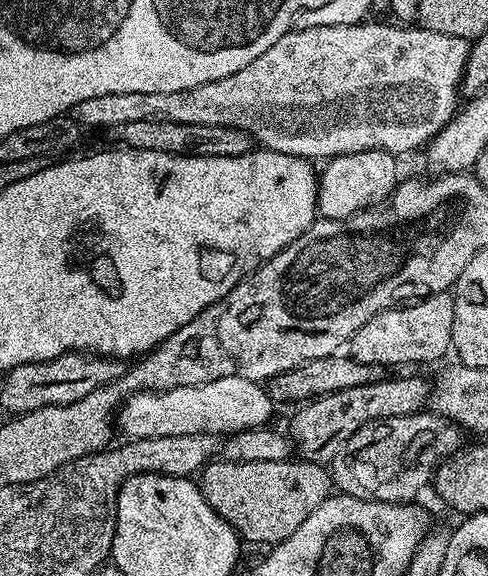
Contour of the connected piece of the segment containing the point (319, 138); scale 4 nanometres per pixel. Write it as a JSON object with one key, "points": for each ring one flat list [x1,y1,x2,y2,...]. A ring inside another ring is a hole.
{"points":[[369,23,293,28,285,32,275,46,263,50,255,62,247,62,243,70,227,74,227,78,169,94,99,94,99,98,79,102,71,116,86,129,112,130,115,126,123,126,123,122,144,120,231,126,252,136,262,149,304,156,310,162,376,148,394,154,420,149,428,145,458,111,457,96,461,92,470,41,420,26]]}

